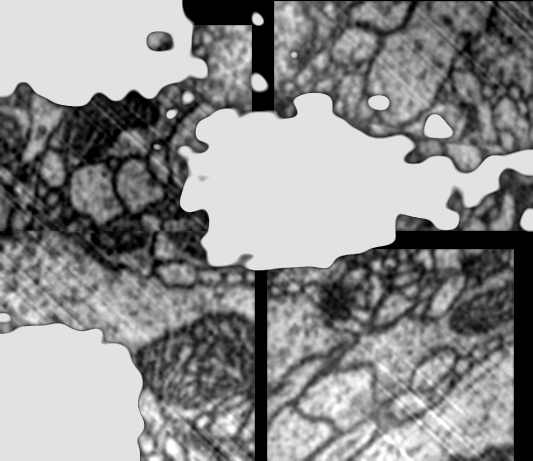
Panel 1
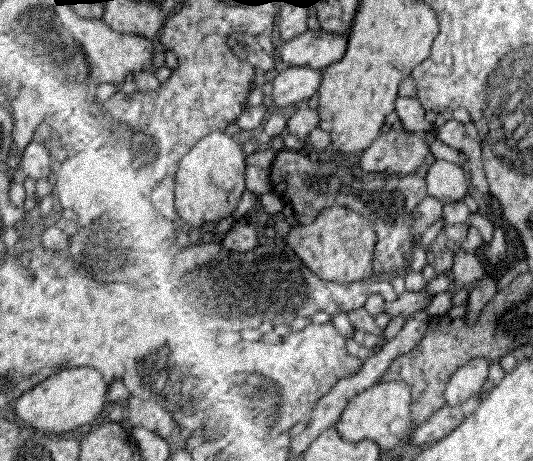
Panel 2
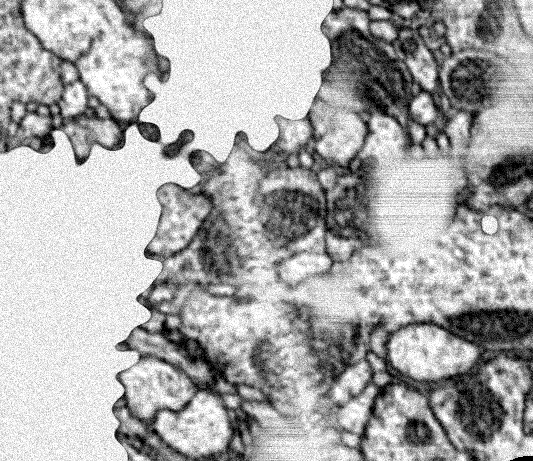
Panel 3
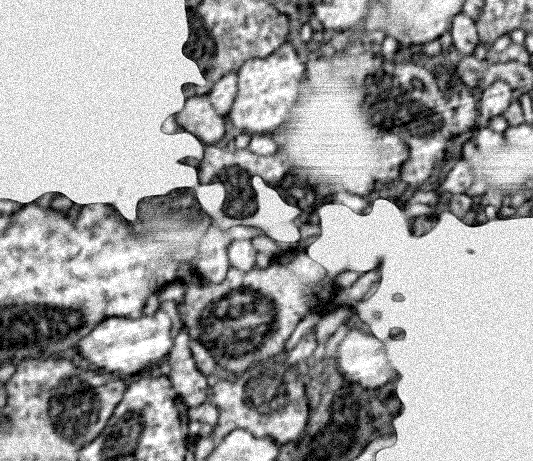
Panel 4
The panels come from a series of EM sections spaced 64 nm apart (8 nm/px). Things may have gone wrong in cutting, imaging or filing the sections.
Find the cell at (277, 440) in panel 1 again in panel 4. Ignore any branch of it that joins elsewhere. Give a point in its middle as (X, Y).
(371, 361)

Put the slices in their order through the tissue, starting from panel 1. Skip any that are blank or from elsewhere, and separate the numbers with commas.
1, 2, 3, 4

